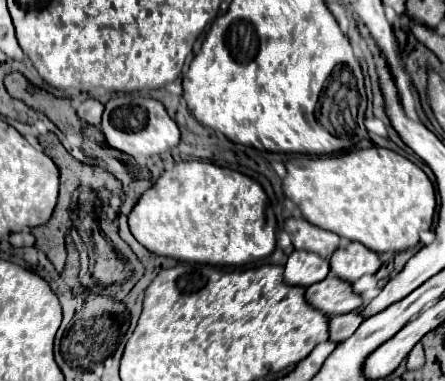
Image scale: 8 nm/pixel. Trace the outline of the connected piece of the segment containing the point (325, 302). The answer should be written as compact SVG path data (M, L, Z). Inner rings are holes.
M329 275L323 281L309 285L305 289L305 299L311 307L325 315L351 313L363 305L363 299L353 293L351 285L335 275Z

